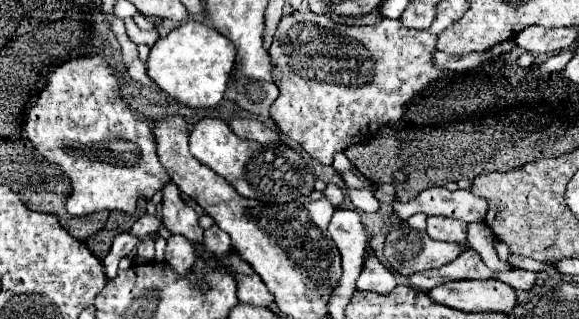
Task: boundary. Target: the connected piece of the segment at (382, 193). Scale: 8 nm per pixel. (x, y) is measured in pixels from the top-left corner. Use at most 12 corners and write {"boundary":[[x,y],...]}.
{"boundary":[[391,184],[377,186],[374,195],[383,204],[396,199]]}

